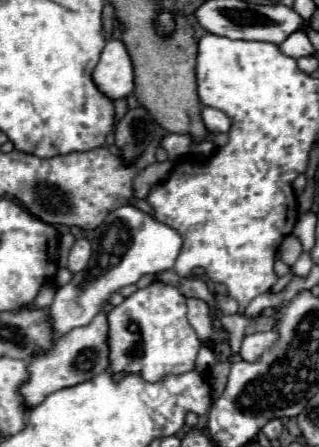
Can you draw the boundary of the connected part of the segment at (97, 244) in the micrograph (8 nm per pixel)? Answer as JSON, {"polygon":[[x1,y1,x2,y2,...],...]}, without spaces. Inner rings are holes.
{"polygon":[[121,205,119,209,111,211,93,231,91,245,93,257,89,267,79,275,73,275,71,283,59,287,55,301,49,307,55,327,55,339,79,325,87,325,99,311,105,309,107,299,119,287,137,283,143,275,157,275,173,269,183,241,173,227,153,219,149,213,133,205]]}

